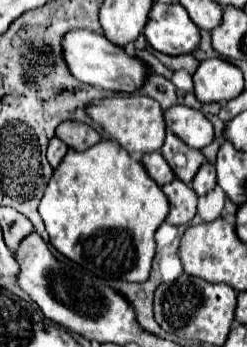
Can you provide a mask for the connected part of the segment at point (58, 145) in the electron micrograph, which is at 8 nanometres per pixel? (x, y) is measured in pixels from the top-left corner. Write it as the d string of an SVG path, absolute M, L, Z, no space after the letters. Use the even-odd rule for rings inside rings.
M53 138L51 142L49 142L49 148L47 148L47 160L49 160L49 164L53 166L53 168L57 168L59 166L59 162L63 160L63 156L67 154L67 146L59 140L59 138Z

